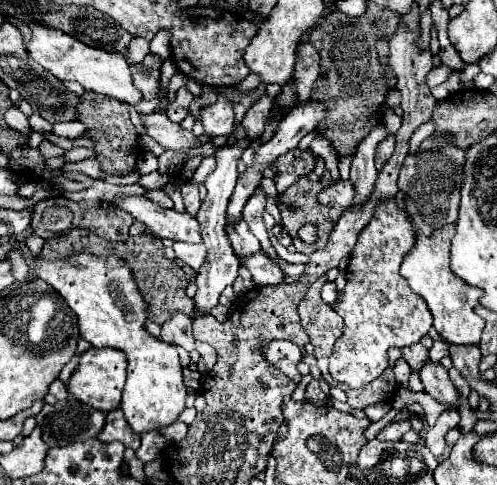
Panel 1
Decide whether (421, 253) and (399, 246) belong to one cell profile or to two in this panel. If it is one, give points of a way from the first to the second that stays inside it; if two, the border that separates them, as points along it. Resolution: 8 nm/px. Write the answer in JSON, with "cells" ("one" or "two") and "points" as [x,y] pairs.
{"cells":"two","points":[[417,233],[413,249],[403,259],[400,274],[407,279],[409,287],[426,301],[426,306],[428,306],[434,319],[434,326]]}

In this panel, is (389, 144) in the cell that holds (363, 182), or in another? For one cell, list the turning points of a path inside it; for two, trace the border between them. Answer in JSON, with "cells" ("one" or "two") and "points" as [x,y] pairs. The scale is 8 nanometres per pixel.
{"cells":"two","points":[[378,172],[377,168],[375,167],[377,145],[383,139],[388,138],[390,134]]}

